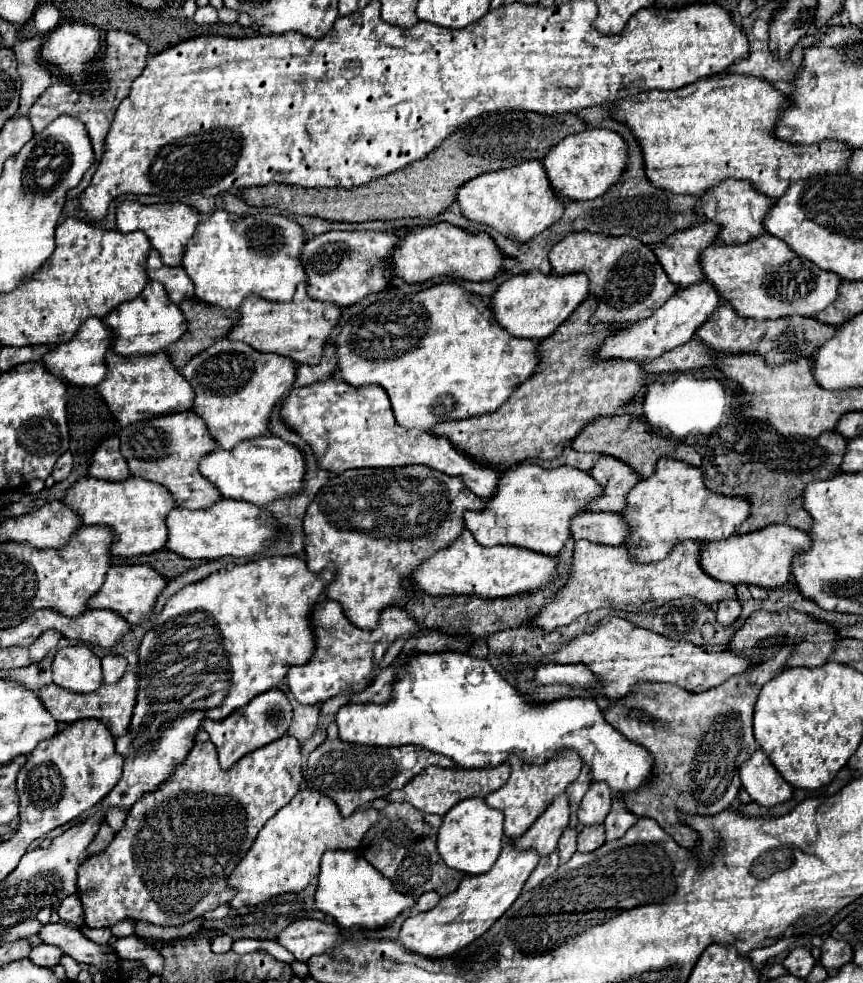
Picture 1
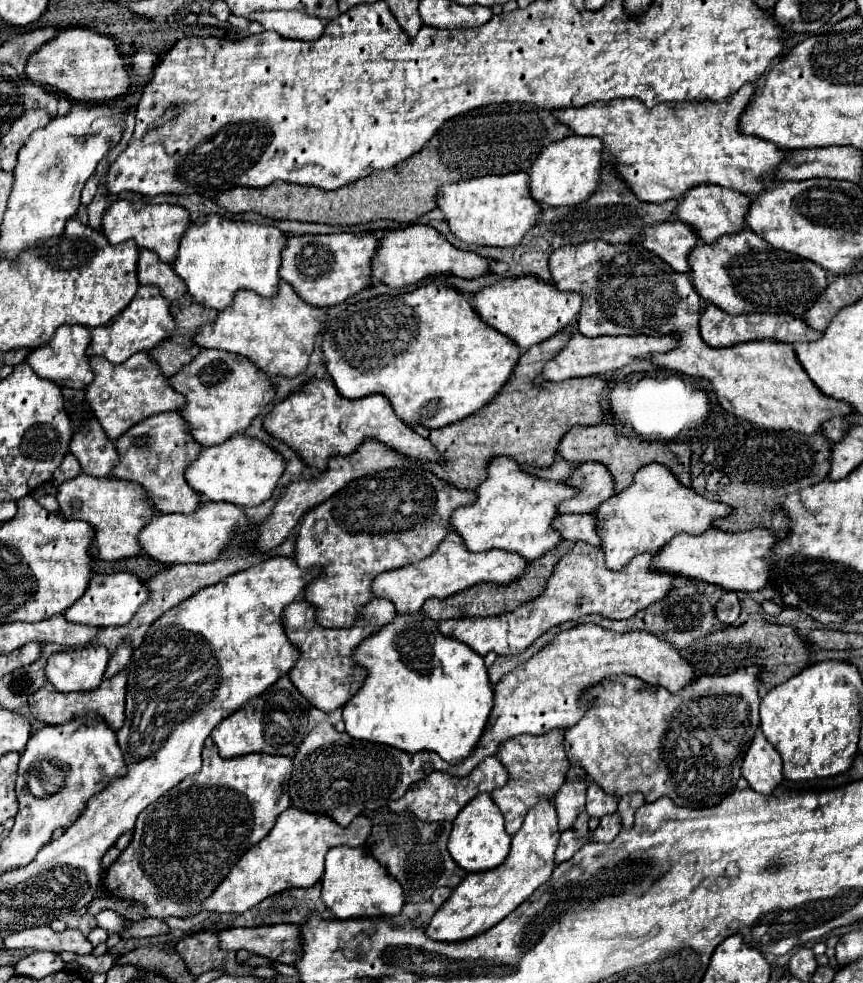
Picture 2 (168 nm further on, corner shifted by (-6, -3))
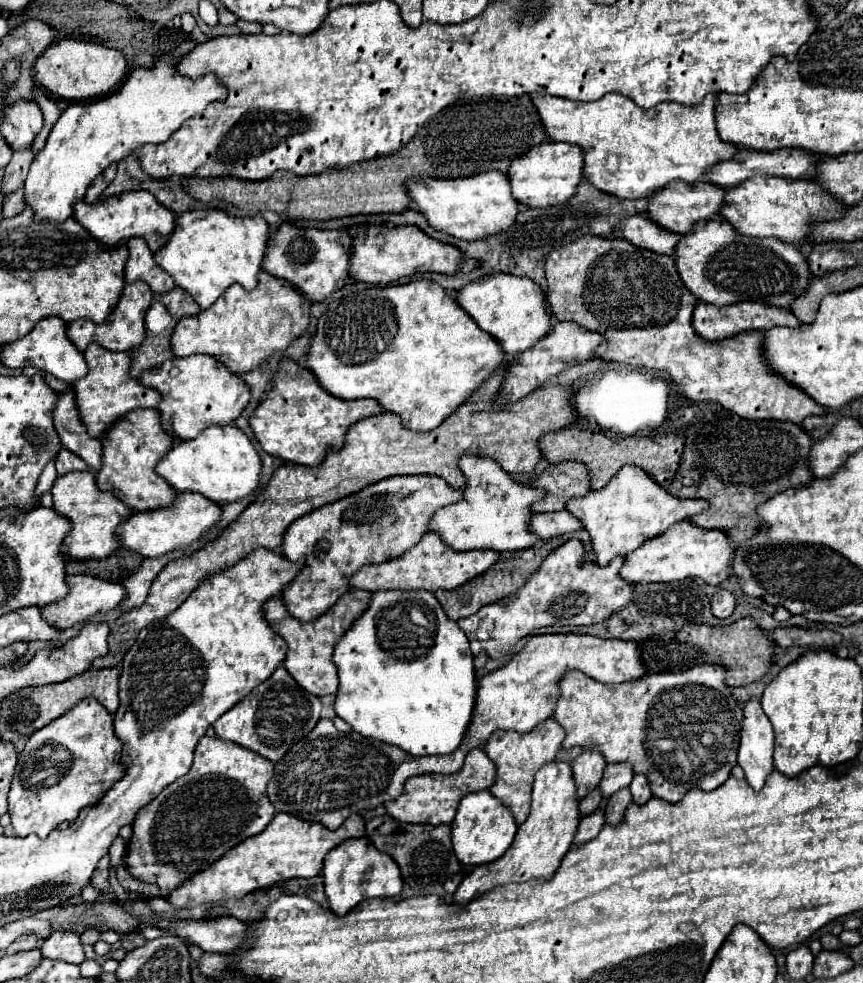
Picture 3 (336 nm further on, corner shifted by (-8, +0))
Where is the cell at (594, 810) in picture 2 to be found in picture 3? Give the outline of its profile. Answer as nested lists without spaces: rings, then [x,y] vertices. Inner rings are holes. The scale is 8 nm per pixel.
[[[607,764],[603,778],[599,782],[599,790],[603,798],[611,798],[617,790],[627,788],[633,780],[633,768],[631,764]]]

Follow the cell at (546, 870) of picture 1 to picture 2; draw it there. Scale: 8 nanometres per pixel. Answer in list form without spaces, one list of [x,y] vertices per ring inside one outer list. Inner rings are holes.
[[[571,829],[563,831],[559,847],[557,847],[557,853],[555,853],[555,861],[567,861],[567,859],[571,859],[589,839],[591,839],[591,835],[585,835],[583,839],[579,839],[575,835],[575,831],[571,831]]]

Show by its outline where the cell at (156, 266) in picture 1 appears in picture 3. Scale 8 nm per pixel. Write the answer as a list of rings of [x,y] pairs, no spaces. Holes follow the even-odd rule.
[[[133,238],[127,242],[129,246],[129,260],[125,266],[125,280],[137,282],[143,280],[151,286],[155,294],[165,294],[175,288],[175,280],[155,262],[153,252],[141,238]]]

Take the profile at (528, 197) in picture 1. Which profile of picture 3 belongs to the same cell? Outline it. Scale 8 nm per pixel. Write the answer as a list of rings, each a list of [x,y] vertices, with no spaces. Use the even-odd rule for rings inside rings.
[[[485,172],[469,178],[415,178],[407,182],[407,190],[427,222],[441,232],[461,240],[483,240],[497,232],[505,232],[515,224],[519,202],[511,196],[511,184],[503,172]]]

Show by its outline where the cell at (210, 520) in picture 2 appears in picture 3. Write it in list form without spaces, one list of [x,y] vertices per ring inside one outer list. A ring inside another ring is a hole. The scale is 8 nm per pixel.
[[[179,492],[177,502],[167,508],[157,508],[151,512],[135,512],[121,528],[117,530],[125,548],[145,556],[145,558],[159,558],[173,550],[183,550],[197,542],[205,532],[215,528],[221,520],[221,506],[213,504],[213,500],[195,494],[195,492]]]

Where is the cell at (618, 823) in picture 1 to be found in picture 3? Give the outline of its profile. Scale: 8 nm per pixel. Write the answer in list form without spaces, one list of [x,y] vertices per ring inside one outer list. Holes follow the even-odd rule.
[[[637,774],[637,776],[633,778],[629,790],[631,790],[631,794],[633,794],[633,802],[635,802],[635,804],[645,804],[645,802],[653,796],[651,790],[649,790],[649,782],[647,782],[645,776],[641,776],[641,774]]]

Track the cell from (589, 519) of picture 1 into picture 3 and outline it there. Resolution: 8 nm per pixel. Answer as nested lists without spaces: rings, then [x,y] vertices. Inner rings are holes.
[[[561,510],[555,514],[535,514],[531,518],[531,532],[535,532],[539,538],[553,538],[579,530],[583,530],[583,524],[573,518],[569,510]]]

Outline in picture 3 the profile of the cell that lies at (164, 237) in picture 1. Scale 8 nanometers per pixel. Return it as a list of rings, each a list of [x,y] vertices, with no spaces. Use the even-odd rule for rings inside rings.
[[[145,190],[121,192],[117,196],[111,196],[107,200],[95,202],[95,204],[85,204],[81,200],[81,202],[77,202],[73,206],[73,210],[75,210],[73,212],[75,220],[81,226],[85,226],[105,246],[125,244],[133,236],[141,236],[141,238],[145,238],[149,248],[153,252],[157,252],[157,250],[161,250],[167,244],[167,240],[169,240],[169,236],[173,234],[173,228],[175,228],[175,214],[169,212],[169,208],[165,208],[163,204],[159,204],[153,198],[153,194],[149,194]]]

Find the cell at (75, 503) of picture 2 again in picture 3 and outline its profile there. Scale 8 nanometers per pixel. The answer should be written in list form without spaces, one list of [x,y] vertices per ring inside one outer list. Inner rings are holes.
[[[69,472],[59,476],[53,484],[53,508],[73,522],[73,530],[65,538],[61,550],[71,558],[107,558],[121,548],[121,540],[117,536],[117,528],[133,516],[127,504],[123,504],[113,492],[103,492],[97,488],[95,472]]]

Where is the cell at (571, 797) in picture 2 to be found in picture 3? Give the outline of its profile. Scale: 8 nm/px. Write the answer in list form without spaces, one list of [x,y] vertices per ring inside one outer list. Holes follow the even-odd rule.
[[[581,752],[571,766],[577,786],[577,798],[585,798],[593,788],[597,788],[607,762],[599,752]]]

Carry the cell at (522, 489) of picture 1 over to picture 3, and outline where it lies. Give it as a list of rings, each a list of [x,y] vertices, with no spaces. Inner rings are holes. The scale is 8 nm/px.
[[[461,456],[459,468],[467,478],[465,498],[435,512],[431,520],[433,532],[437,532],[453,550],[489,548],[505,552],[537,544],[539,536],[529,530],[533,518],[531,506],[539,502],[547,492],[515,482],[495,460],[489,460],[489,456]]]

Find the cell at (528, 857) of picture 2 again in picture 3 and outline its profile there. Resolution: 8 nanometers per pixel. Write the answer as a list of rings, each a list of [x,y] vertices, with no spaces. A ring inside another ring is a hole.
[[[549,762],[537,774],[533,782],[533,804],[529,818],[519,826],[509,850],[495,862],[477,866],[469,872],[453,894],[455,906],[467,906],[473,898],[507,884],[521,884],[529,880],[551,880],[559,868],[561,858],[571,848],[573,834],[579,824],[579,800],[575,794],[573,772],[569,762]]]

